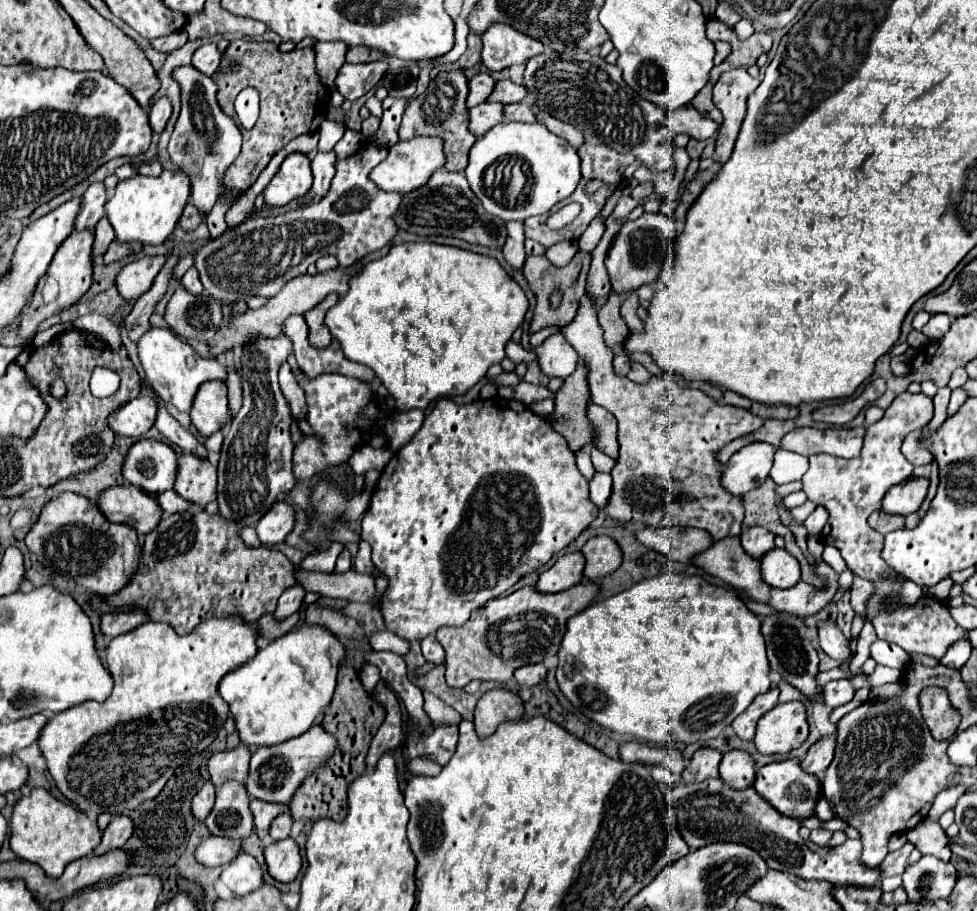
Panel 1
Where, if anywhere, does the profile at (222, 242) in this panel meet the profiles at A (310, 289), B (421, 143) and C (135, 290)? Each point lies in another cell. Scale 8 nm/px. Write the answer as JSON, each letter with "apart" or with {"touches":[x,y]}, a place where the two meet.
{"A":{"touches":[286,284]},"B":{"touches":[375,183]},"C":"apart"}

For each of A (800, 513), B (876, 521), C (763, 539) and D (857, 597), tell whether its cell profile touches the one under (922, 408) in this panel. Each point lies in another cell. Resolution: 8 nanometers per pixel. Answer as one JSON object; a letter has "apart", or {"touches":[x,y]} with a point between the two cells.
{"A":{"touches":[813,501]},"B":{"touches":[870,525]},"C":"apart","D":{"touches":[863,578]}}

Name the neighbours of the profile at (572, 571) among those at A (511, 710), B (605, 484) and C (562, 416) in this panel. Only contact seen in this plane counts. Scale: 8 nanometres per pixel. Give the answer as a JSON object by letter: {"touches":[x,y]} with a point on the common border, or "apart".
{"A":"apart","B":"apart","C":"apart"}

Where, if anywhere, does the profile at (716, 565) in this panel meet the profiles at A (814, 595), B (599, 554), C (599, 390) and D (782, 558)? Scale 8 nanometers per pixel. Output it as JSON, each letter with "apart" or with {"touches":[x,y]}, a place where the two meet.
{"A":{"touches":[769,594]},"B":"apart","C":{"touches":[725,537]},"D":{"touches":[761,575]}}

